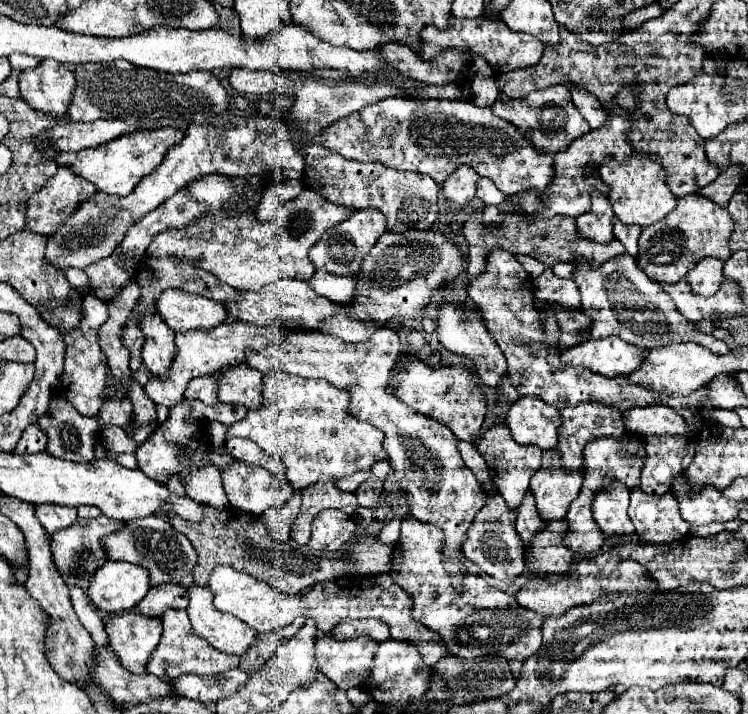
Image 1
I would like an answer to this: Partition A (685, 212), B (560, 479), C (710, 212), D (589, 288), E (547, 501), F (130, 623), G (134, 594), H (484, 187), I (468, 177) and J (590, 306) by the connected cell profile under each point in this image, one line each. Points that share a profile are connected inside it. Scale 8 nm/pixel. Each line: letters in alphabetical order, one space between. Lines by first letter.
A C
B E
D J
F
G
H
I

